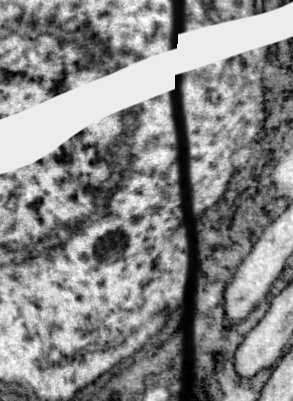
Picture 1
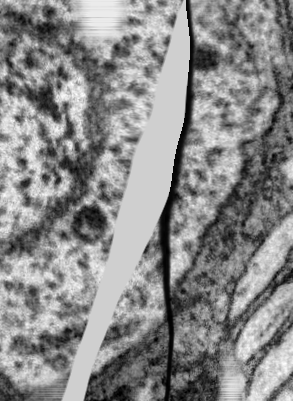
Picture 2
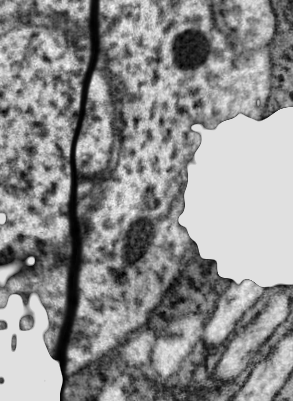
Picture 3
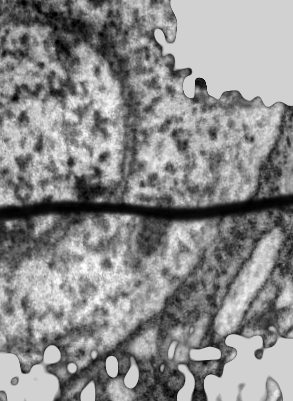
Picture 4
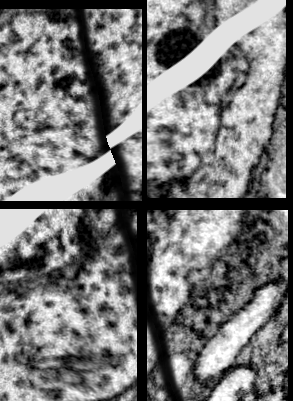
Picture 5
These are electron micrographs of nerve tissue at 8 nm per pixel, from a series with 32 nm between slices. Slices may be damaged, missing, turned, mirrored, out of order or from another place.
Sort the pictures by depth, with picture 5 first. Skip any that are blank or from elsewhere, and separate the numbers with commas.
5, 4, 3, 2, 1

